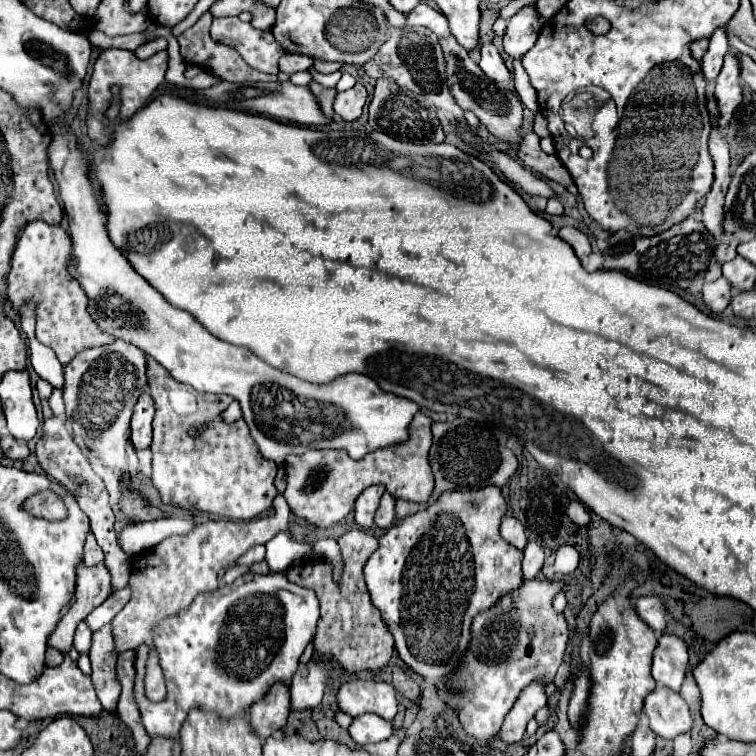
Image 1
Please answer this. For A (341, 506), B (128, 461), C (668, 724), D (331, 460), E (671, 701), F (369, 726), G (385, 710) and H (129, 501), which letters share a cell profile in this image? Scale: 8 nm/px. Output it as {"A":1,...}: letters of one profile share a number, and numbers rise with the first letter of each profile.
{"A":1,"B":2,"C":3,"D":1,"E":3,"F":4,"G":5,"H":6}

